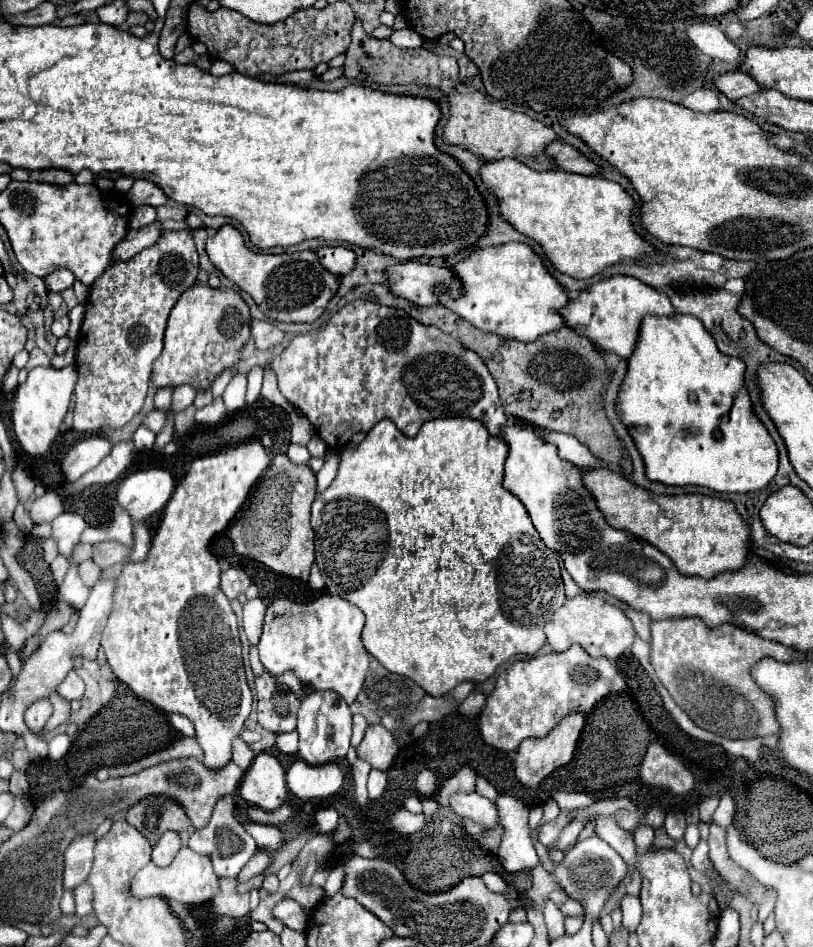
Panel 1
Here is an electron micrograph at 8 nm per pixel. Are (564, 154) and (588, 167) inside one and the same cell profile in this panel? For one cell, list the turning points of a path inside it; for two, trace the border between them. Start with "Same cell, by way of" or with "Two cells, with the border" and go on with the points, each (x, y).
Same cell, by way of (563, 163)

